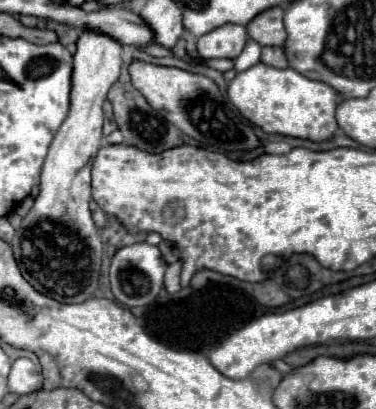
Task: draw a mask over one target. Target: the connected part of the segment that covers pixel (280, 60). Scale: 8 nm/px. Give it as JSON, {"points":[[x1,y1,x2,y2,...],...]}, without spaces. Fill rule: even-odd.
{"points":[[265,46,263,54,261,54,261,62,267,64,267,66,273,66,273,68,289,68,287,56,285,56,285,52,281,48]]}

